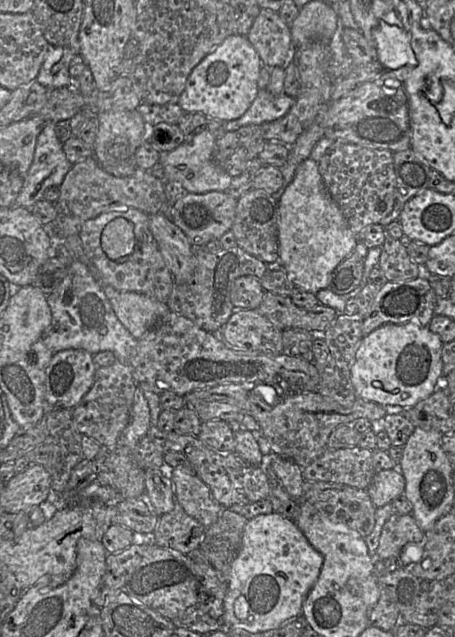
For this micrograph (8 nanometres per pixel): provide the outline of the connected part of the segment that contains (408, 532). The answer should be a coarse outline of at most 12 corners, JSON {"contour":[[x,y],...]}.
{"contour":[[412,514],[383,526],[377,557],[400,561],[425,532]]}

